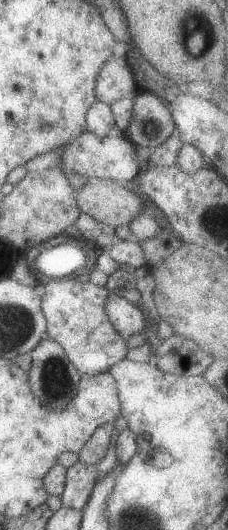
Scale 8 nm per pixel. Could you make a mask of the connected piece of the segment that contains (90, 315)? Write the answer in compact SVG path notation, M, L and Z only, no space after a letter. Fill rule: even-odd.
M76 277L51 279L44 285L41 312L46 320L45 337L57 342L69 362L79 374L101 374L127 354L126 340L113 328L105 314L105 300L109 296L105 286L81 283Z

